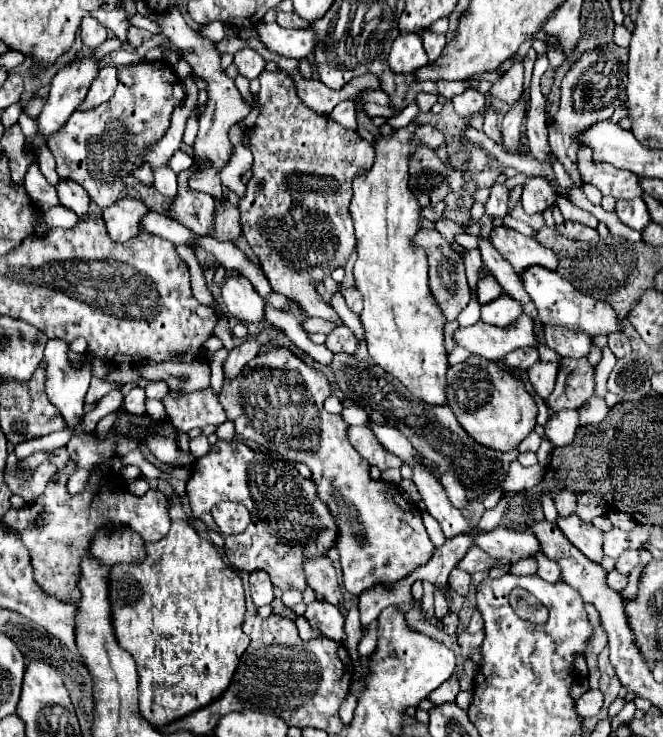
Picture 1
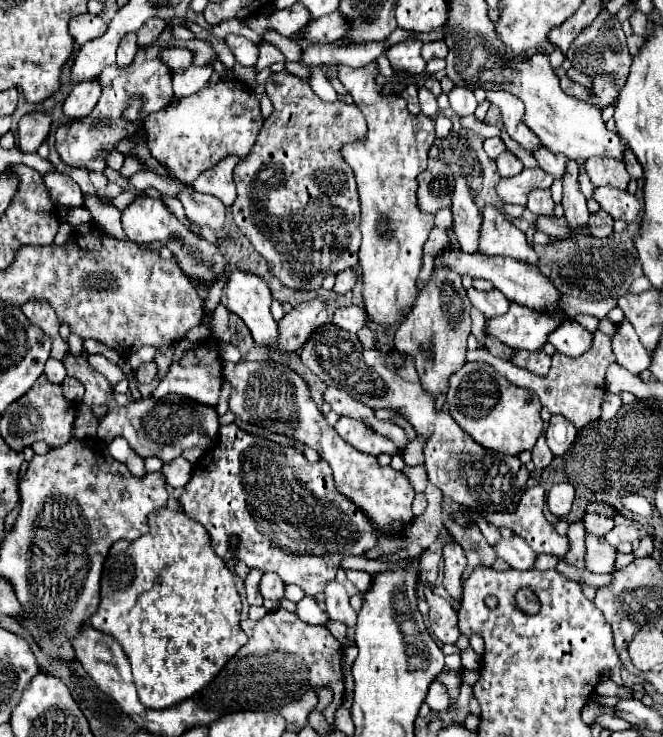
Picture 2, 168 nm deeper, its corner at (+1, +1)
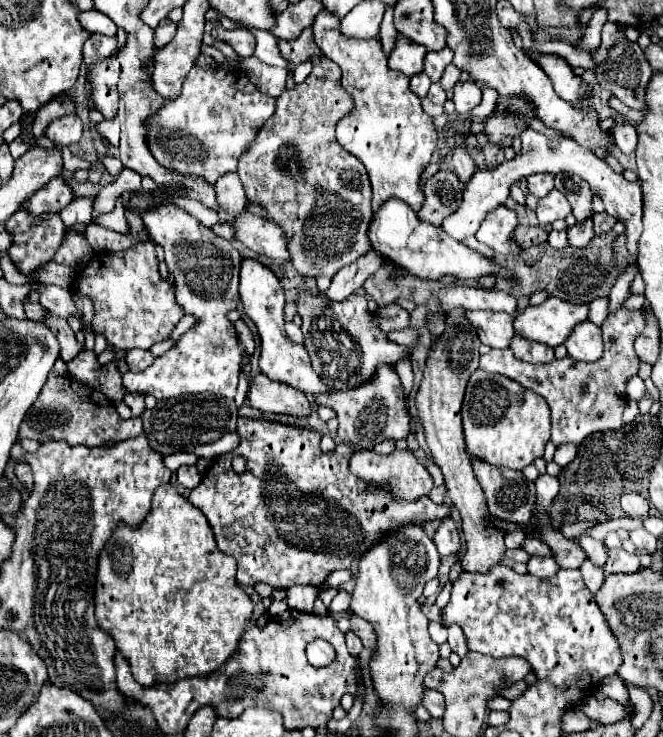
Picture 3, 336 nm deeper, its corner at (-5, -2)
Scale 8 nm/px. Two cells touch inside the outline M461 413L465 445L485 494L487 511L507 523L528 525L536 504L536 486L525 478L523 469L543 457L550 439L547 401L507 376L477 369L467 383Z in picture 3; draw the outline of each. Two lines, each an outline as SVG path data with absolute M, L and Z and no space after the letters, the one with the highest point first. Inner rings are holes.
M477 369L470 376L462 402L462 427L464 430L465 445L472 458L479 458L494 464L495 467L504 467L523 471L535 459L543 457L545 445L550 439L550 409L547 401L539 394L522 388L516 383L498 373Z
M471 458L473 472L481 485L486 498L490 516L506 520L507 523L528 525L534 504L536 504L536 486L534 481L525 478L523 471L504 467L495 467L479 458Z

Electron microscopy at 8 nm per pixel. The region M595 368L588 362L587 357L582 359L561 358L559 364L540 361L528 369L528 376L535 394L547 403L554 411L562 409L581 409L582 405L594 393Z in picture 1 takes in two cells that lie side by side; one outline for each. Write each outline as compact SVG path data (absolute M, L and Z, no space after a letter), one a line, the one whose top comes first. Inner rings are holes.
M561 358L556 385L547 405L554 411L581 409L594 393L595 368L582 359Z
M540 361L528 369L529 381L535 394L546 403L554 391L558 372L559 364L555 362Z

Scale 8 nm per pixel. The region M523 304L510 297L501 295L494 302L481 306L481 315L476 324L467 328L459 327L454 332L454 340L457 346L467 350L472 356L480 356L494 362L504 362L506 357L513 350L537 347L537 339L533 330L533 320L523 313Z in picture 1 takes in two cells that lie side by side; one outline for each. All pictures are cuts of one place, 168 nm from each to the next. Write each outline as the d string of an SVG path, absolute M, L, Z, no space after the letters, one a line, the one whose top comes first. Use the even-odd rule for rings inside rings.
M501 295L494 302L481 306L480 318L483 322L505 328L505 326L513 325L513 323L518 321L518 318L522 317L522 305L520 302L506 297L506 295Z
M525 313L513 325L505 328L488 324L478 318L472 326L459 327L453 337L457 346L466 349L470 355L502 363L504 357L513 350L537 347L533 320Z

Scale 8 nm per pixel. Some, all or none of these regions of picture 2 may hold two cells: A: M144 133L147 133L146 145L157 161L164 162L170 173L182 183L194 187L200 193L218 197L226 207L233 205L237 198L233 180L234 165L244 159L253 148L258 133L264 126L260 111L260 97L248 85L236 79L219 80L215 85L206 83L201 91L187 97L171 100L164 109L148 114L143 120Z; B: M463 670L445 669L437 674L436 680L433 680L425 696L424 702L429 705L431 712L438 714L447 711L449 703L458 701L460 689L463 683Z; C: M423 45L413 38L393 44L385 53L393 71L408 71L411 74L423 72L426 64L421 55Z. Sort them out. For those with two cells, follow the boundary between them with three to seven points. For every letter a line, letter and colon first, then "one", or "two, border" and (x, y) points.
A: two, border (241, 158), (235, 155), (225, 156), (218, 163), (206, 169), (191, 183), (192, 185)
B: two, border (436, 680), (444, 686), (449, 702)
C: one

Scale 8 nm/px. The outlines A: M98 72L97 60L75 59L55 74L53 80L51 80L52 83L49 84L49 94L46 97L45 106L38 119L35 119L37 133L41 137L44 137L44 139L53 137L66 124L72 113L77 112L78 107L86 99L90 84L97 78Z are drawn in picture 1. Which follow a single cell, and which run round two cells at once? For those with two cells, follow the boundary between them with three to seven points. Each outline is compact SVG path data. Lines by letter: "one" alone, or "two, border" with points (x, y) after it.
A: one

